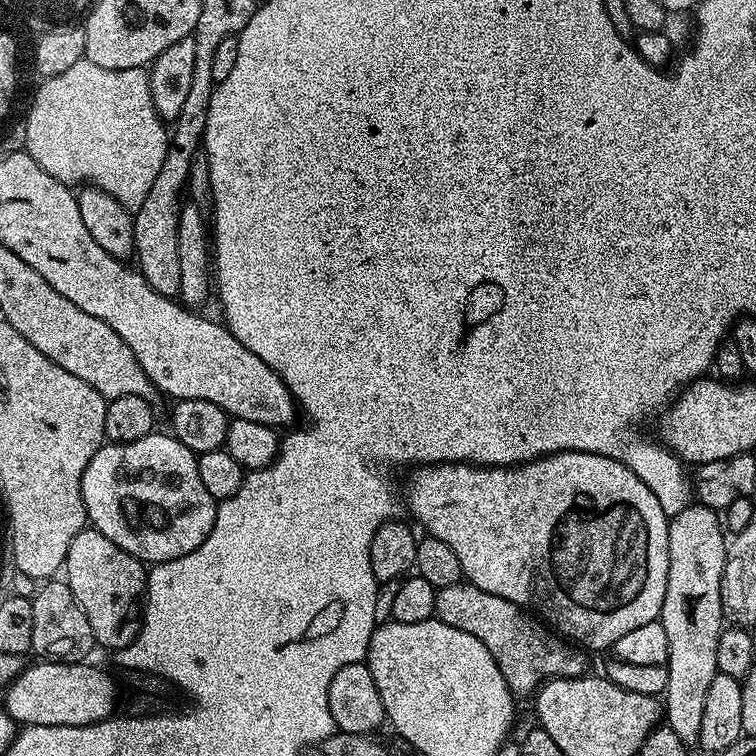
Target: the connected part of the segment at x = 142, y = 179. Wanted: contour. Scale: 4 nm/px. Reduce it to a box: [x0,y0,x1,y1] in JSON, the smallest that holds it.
[24,58,170,208]

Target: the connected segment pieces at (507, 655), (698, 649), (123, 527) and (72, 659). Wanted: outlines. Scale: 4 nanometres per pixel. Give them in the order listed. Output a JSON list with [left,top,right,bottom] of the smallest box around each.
[[435,582,589,697],[659,502,726,746],[80,430,218,566],[30,578,94,664]]

